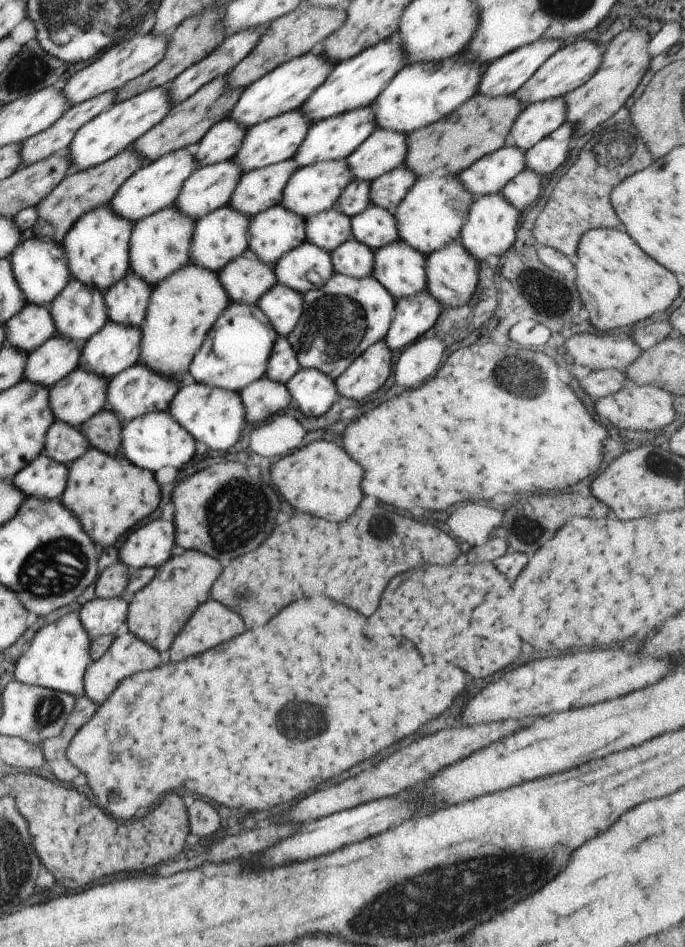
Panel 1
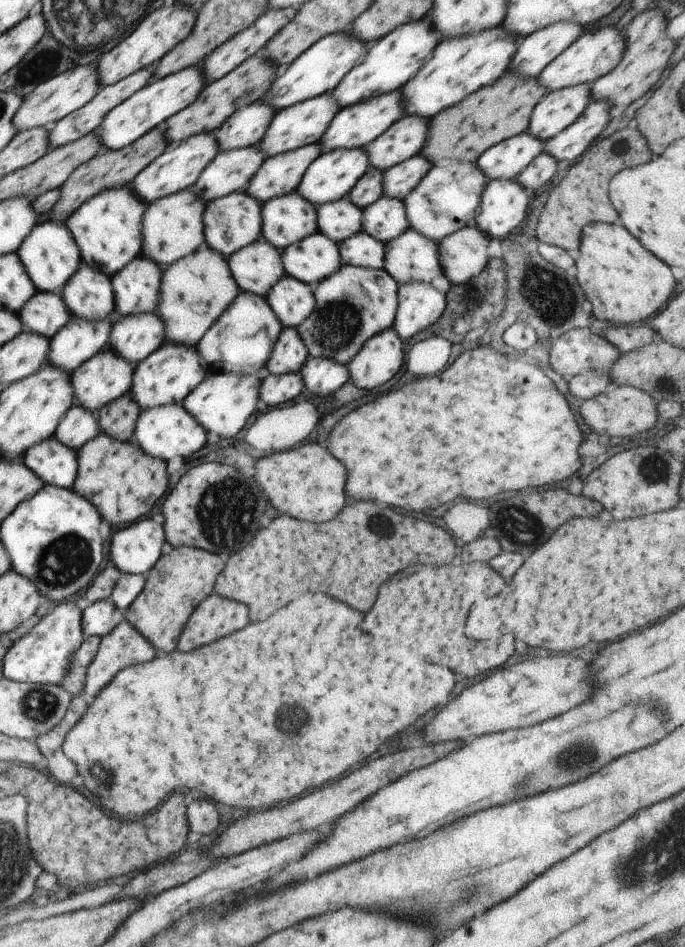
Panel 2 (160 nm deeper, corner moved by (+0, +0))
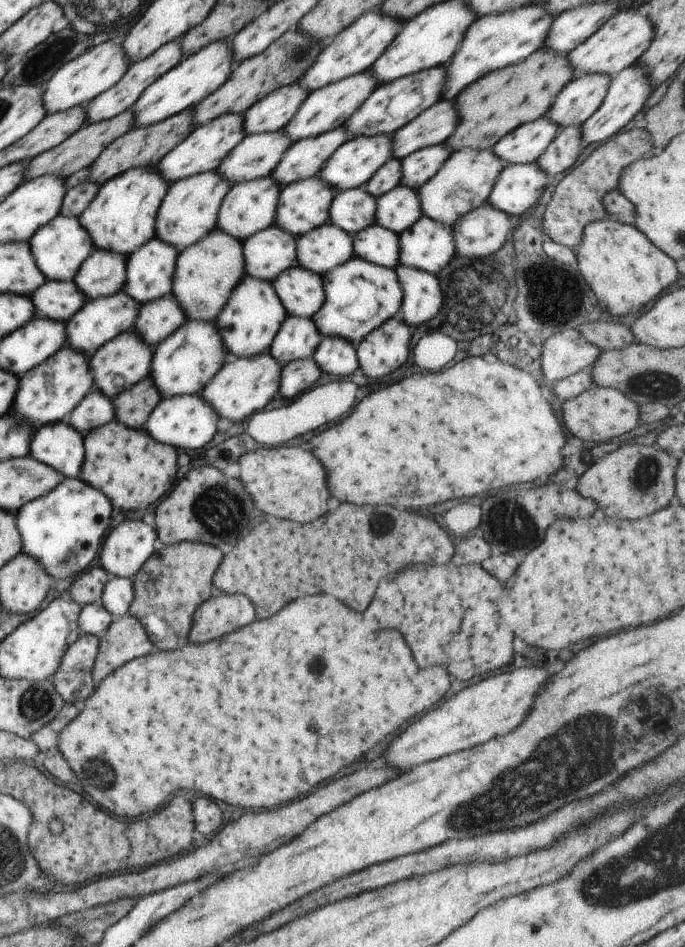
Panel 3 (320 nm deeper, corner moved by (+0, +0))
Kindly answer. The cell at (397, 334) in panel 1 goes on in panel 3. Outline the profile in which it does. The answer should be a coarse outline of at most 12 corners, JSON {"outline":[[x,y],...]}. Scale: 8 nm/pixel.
{"outline":[[394,270],[403,293],[399,317],[411,328],[443,304],[437,276]]}

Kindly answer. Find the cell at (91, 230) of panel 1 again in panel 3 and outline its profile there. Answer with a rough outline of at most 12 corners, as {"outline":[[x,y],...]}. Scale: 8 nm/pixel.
{"outline":[[157,168],[102,185],[78,216],[95,249],[128,259],[155,238]]}

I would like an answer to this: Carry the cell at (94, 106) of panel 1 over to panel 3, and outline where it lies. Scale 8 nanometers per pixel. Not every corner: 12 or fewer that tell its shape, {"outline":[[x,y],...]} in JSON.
{"outline":[[181,40],[131,64],[85,106],[84,124],[131,109],[150,84],[184,59]]}

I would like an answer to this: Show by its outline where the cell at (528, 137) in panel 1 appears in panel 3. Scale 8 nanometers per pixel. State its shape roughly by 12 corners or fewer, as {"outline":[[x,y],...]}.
{"outline":[[575,77],[546,118],[581,126],[602,106],[611,78]]}

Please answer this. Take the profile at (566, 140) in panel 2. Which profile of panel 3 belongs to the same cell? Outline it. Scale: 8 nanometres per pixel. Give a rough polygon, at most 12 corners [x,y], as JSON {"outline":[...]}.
{"outline":[[633,65],[611,79],[602,106],[580,126],[583,147],[620,132],[652,96]]}

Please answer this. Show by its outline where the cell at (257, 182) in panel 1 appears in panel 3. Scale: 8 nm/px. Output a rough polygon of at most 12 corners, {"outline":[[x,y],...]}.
{"outline":[[344,127],[293,143],[273,169],[280,189],[319,175]]}

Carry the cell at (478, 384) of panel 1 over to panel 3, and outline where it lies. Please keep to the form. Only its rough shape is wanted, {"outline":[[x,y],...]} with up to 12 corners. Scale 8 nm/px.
{"outline":[[466,358],[310,440],[336,500],[416,510],[554,474],[536,371]]}

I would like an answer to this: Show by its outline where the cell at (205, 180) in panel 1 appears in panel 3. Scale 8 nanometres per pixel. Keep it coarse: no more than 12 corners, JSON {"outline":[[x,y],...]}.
{"outline":[[245,136],[216,172],[231,186],[271,175],[292,144]]}

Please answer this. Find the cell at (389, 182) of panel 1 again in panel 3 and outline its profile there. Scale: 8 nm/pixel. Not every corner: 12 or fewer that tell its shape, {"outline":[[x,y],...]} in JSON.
{"outline":[[443,144],[422,148],[402,162],[400,186],[420,188],[450,158]]}

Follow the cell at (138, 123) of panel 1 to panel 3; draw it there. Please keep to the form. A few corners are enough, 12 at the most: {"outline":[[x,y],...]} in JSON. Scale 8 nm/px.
{"outline":[[220,40],[185,57],[131,107],[152,126],[220,88],[236,67]]}

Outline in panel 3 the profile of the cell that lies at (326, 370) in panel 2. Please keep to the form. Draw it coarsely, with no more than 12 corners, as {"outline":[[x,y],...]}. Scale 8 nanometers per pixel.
{"outline":[[322,338],[312,356],[324,372],[344,378],[358,368],[356,346]]}

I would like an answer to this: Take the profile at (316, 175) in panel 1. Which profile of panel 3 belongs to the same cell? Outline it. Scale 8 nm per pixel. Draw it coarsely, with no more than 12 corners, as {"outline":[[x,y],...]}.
{"outline":[[392,135],[350,138],[319,173],[336,195],[392,159]]}

